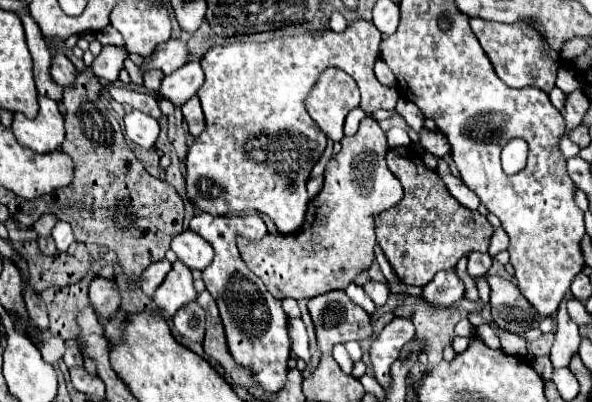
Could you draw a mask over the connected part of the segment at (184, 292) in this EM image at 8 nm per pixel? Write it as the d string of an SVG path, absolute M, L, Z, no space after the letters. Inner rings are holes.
M175 262L173 270L167 274L163 284L155 290L153 302L157 310L163 314L163 318L169 322L179 308L183 308L187 302L193 302L197 296L193 288L191 270L183 262Z

